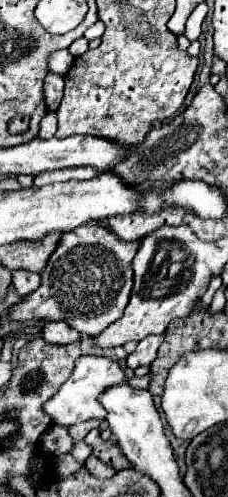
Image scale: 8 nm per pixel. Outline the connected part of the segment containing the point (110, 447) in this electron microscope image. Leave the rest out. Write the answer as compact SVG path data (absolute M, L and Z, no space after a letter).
M99 429L89 431L89 433L85 435L85 443L93 447L93 455L95 455L99 461L115 467L117 471L129 467L129 463L125 461L125 457L121 457L121 451L117 449L117 443L115 443L115 441L103 441L103 439L99 437Z

